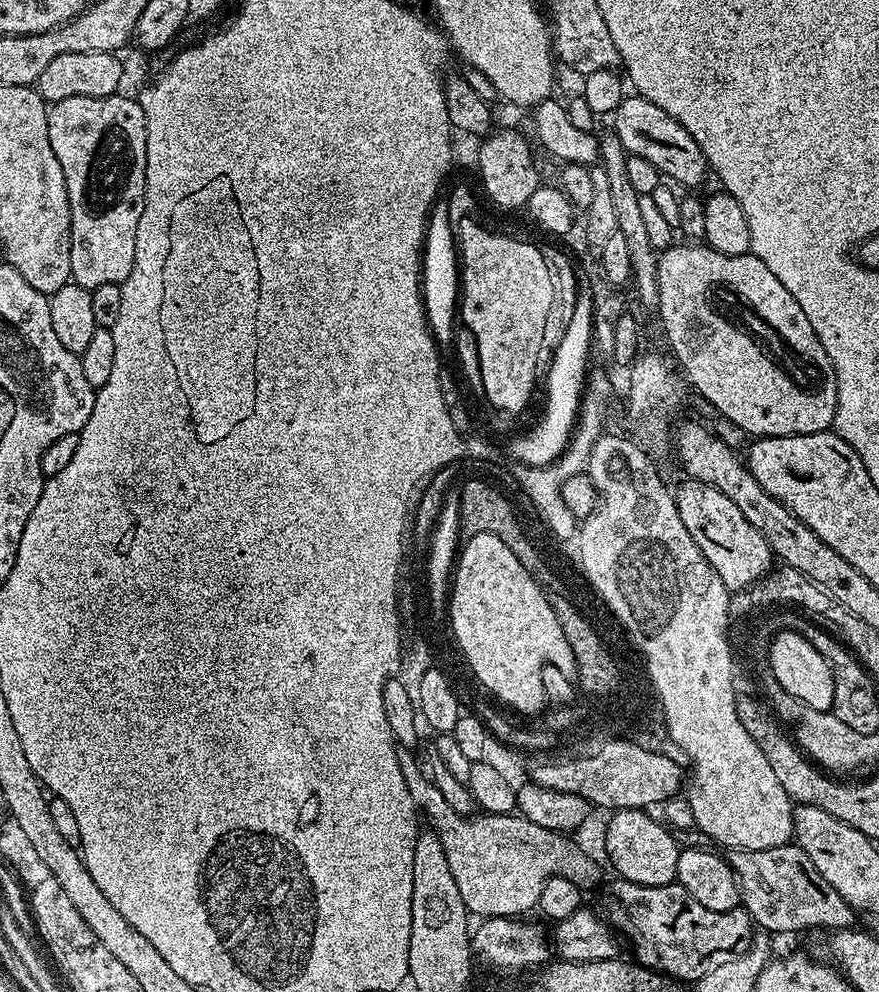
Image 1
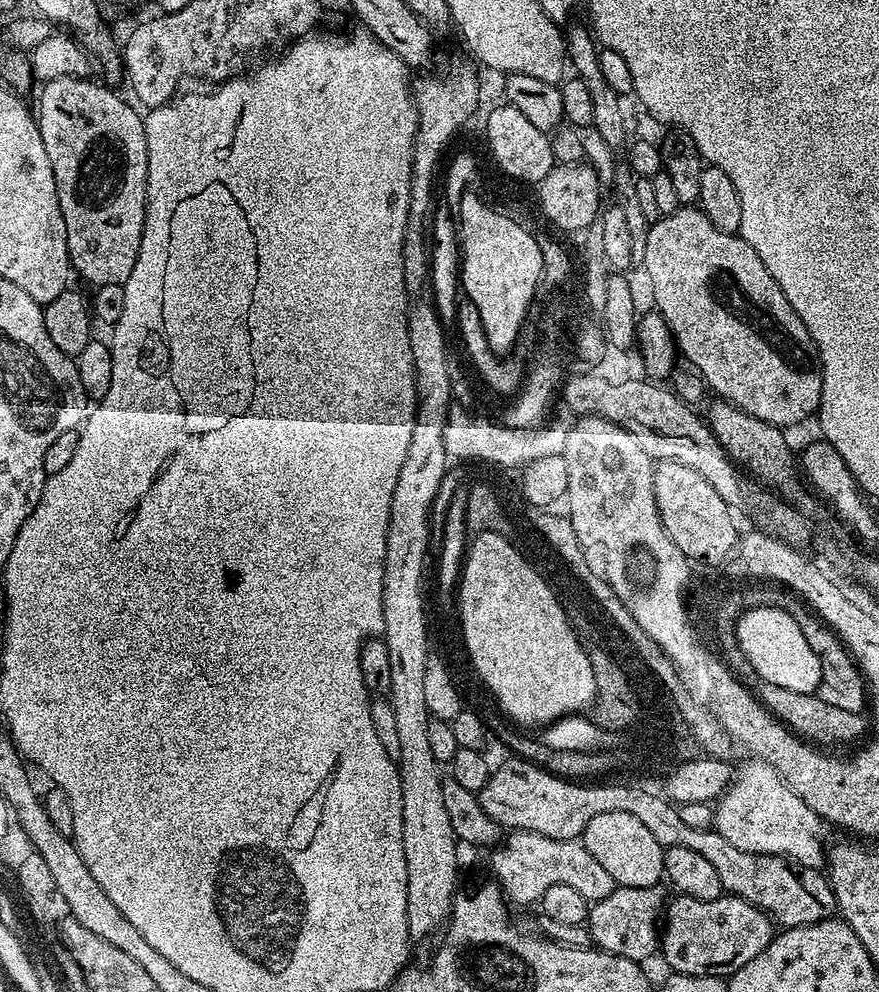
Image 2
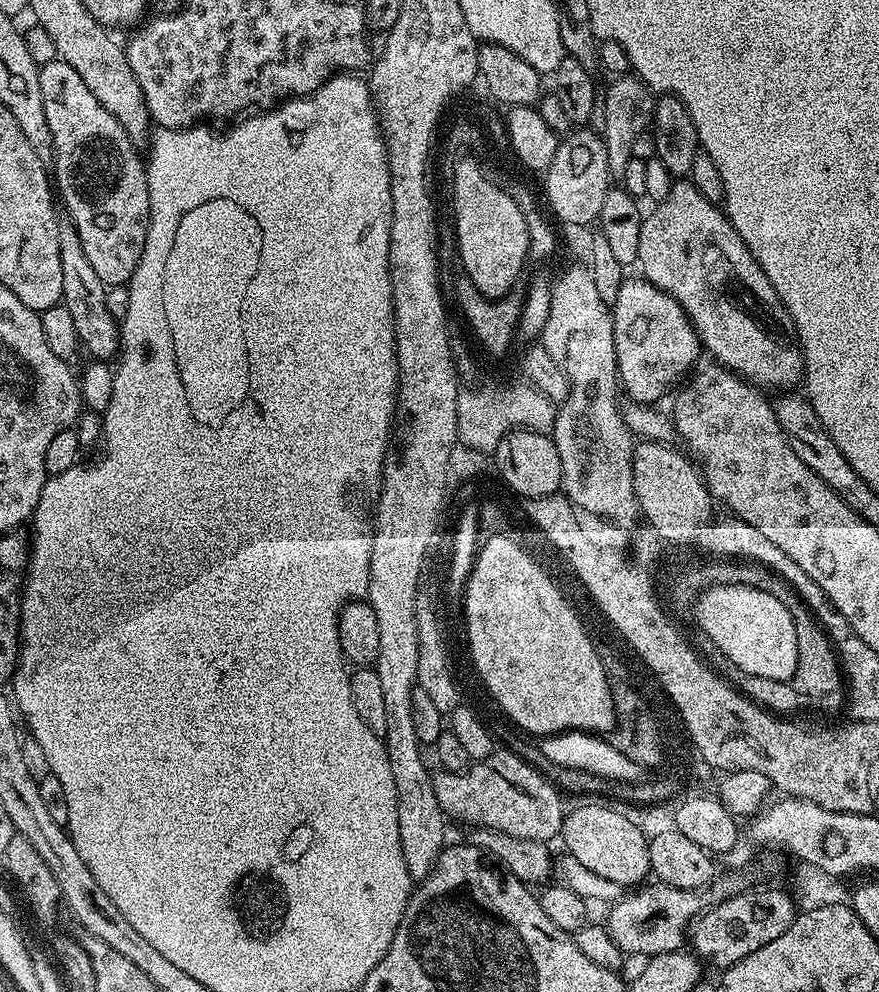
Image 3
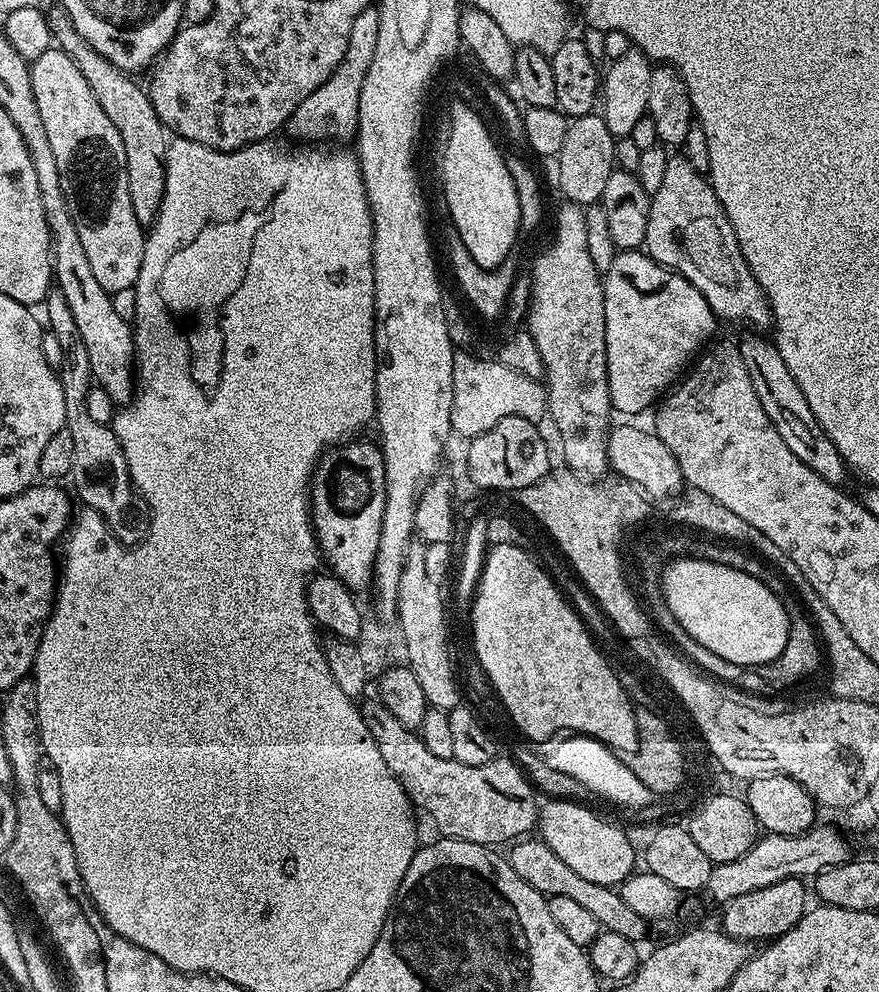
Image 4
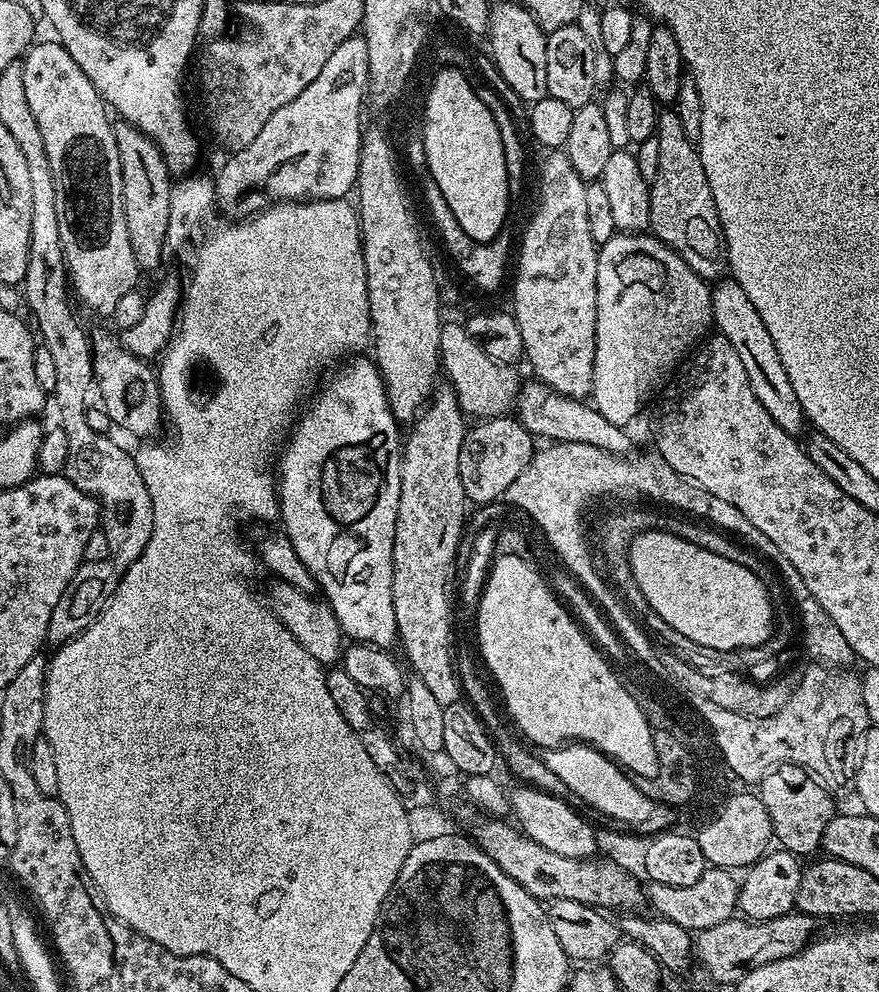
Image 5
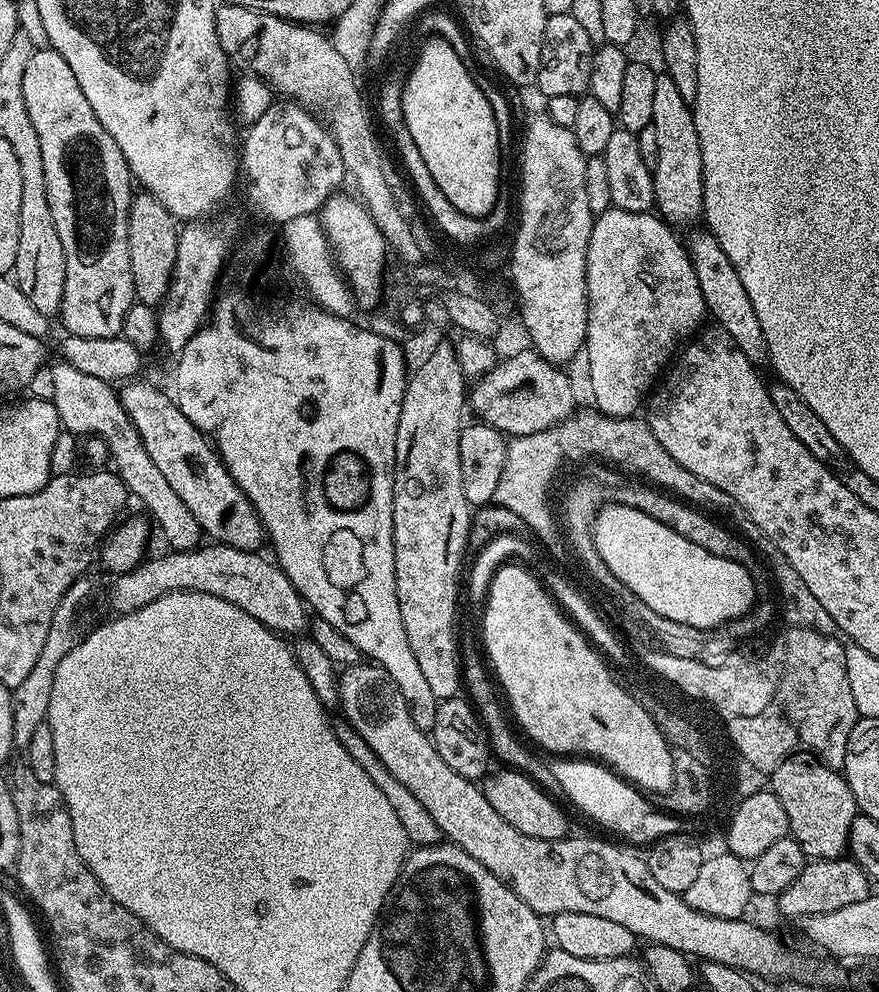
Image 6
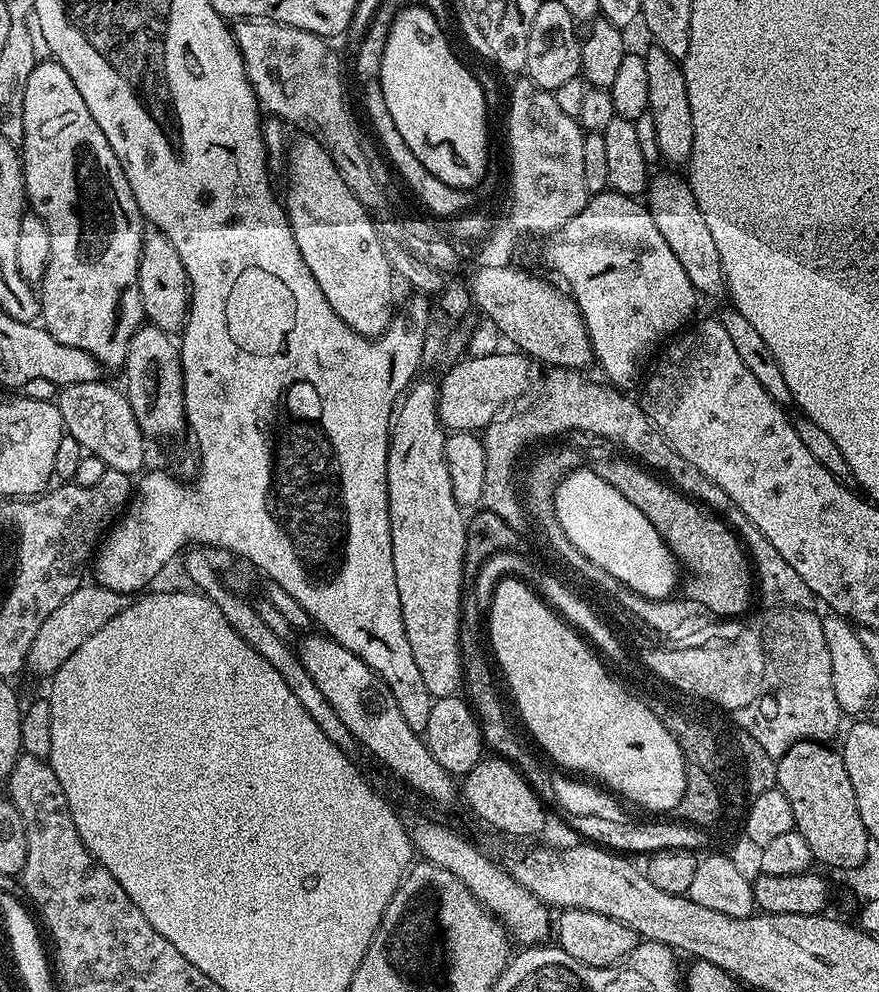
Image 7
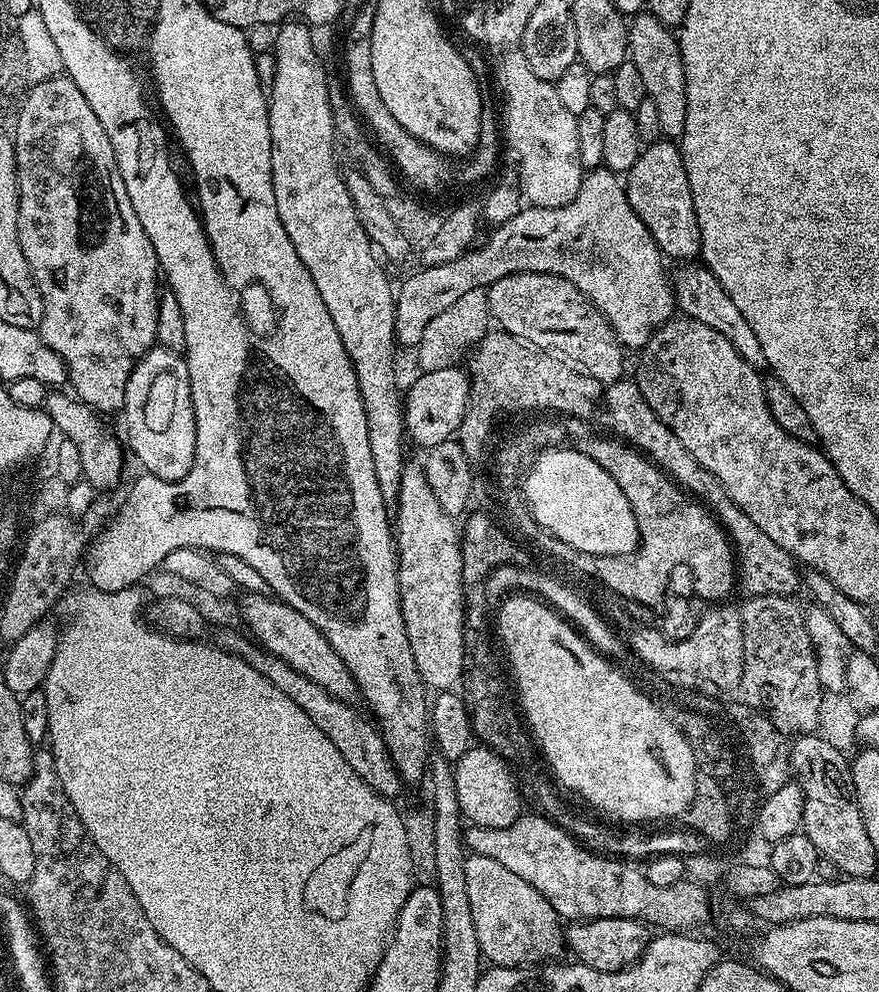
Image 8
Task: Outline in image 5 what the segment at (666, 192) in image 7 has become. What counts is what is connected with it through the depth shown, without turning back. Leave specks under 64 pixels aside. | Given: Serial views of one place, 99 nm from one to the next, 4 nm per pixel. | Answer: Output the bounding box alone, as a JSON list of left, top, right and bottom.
[711,279,806,437]

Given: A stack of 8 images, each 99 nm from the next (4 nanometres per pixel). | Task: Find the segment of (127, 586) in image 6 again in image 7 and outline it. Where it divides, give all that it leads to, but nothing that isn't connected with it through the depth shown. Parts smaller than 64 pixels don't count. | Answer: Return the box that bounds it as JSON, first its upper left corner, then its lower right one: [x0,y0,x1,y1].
[27,582,129,678]

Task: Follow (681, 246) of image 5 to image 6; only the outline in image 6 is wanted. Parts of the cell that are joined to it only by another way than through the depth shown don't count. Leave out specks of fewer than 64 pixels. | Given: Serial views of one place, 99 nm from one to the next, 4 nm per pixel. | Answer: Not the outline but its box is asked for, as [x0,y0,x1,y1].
[650,74,704,226]

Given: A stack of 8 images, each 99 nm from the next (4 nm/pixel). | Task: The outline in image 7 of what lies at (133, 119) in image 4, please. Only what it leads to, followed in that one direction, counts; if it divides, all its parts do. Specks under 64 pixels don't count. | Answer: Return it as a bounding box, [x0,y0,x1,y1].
[136,230,190,334]

